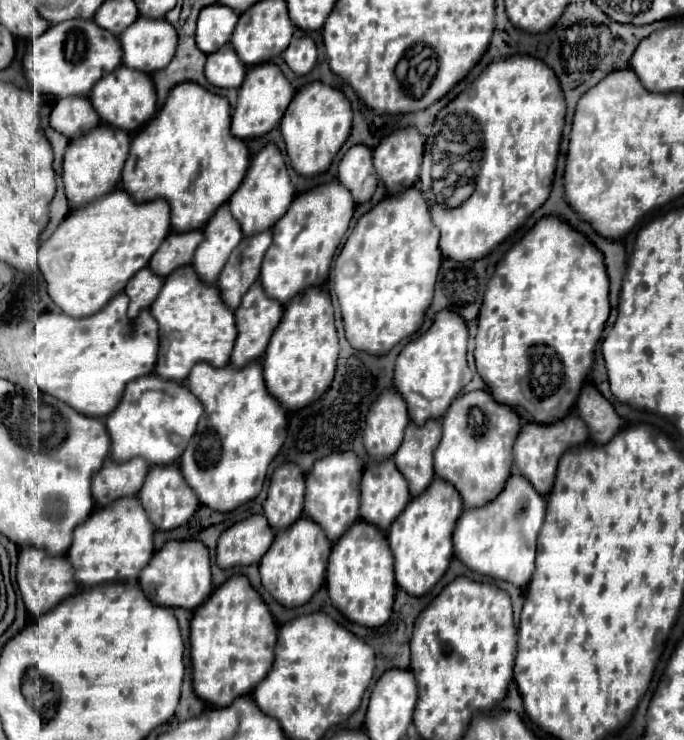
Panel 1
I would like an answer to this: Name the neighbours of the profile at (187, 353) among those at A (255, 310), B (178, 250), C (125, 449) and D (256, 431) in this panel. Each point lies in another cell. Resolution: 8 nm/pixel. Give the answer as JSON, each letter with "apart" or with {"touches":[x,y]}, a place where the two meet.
{"A":{"touches":[235,338]},"B":{"touches":[176,269]},"C":{"touches":[167,379]},"D":{"touches":[207,363]}}

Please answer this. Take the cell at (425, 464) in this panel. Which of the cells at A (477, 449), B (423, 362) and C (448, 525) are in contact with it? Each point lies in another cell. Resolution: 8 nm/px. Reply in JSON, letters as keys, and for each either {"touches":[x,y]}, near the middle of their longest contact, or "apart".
{"A":{"touches":[436,448]},"B":{"touches":[424,423]},"C":{"touches":[424,489]}}

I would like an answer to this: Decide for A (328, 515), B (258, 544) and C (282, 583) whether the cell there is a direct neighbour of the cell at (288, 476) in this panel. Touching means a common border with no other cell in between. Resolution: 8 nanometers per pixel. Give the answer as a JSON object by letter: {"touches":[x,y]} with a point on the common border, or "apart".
{"A":{"touches":[304,493]},"B":{"touches":[268,521]},"C":{"touches":[289,525]}}

